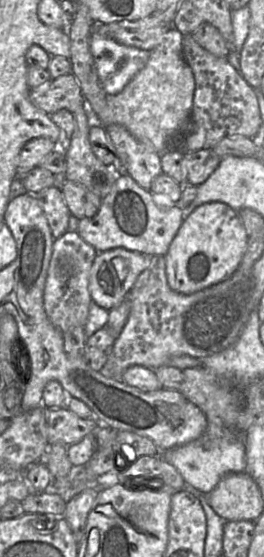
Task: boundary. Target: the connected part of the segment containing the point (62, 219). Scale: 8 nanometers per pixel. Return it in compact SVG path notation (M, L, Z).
M47 187L33 194L39 201L48 220L53 237L56 239L68 231L70 210L65 203L61 188Z

